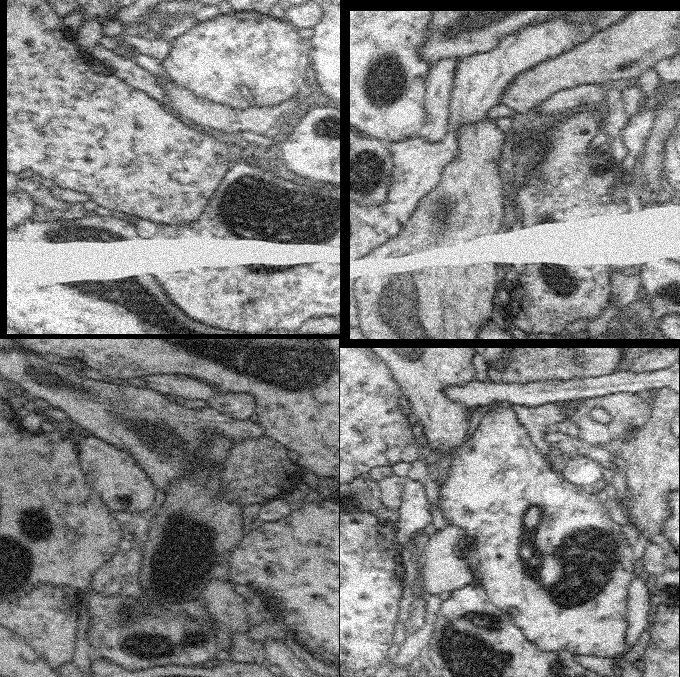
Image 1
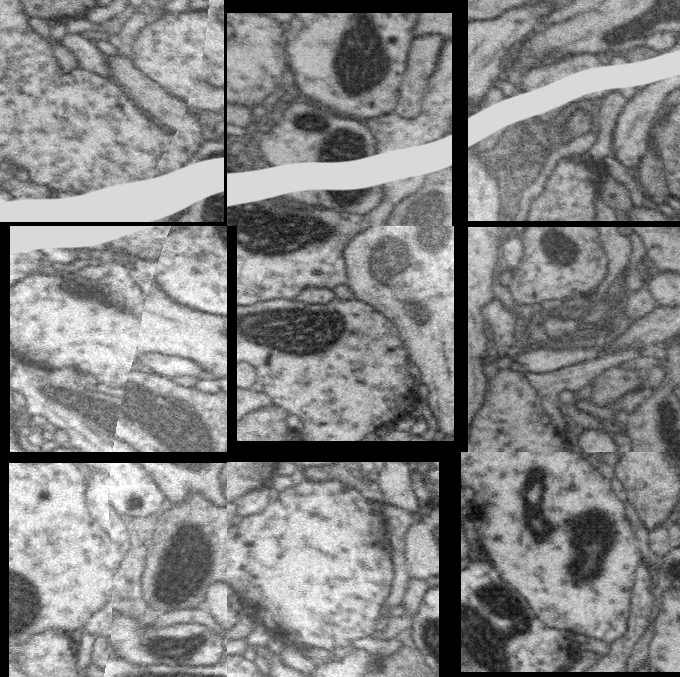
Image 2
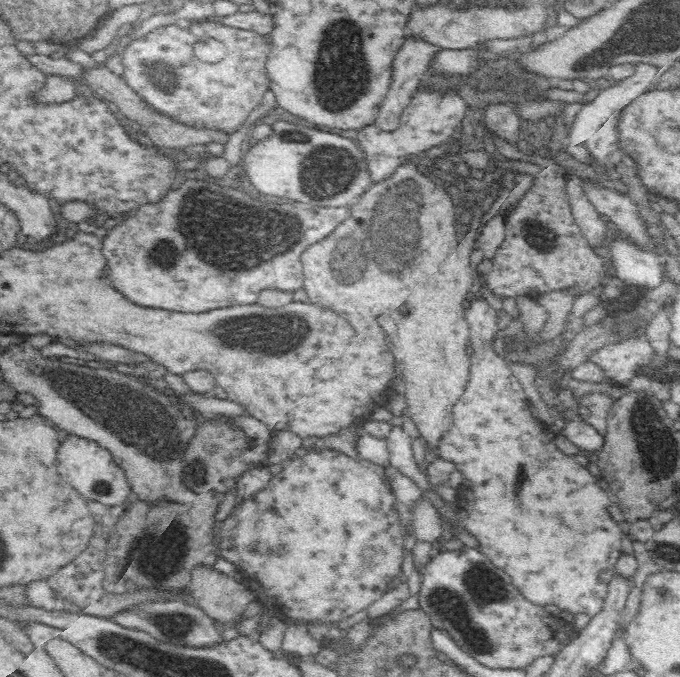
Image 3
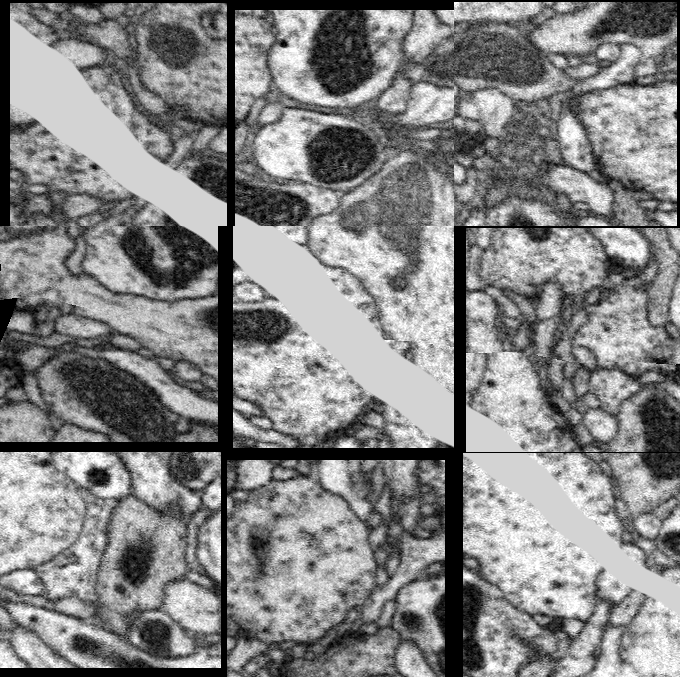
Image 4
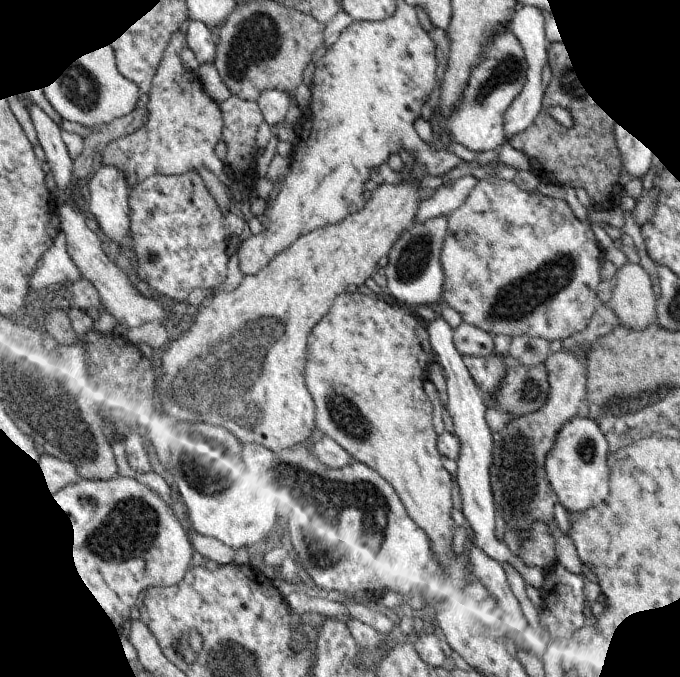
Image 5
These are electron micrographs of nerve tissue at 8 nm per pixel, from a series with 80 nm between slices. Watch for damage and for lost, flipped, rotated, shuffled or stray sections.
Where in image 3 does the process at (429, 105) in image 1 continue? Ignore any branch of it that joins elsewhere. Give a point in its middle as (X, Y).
(411, 62)

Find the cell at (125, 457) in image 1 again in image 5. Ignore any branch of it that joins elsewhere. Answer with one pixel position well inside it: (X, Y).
(575, 467)

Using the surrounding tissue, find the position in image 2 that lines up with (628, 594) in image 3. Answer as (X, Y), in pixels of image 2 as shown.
(635, 606)

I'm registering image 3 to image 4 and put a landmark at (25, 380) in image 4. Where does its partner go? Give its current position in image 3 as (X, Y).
(21, 390)

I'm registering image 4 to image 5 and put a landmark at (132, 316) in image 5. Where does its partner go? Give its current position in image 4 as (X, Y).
(476, 176)

